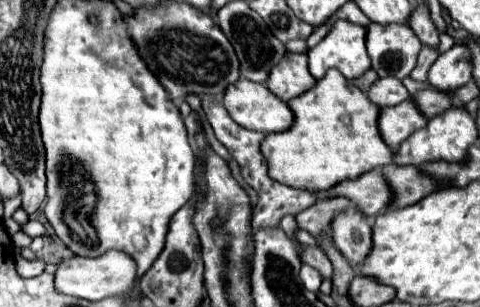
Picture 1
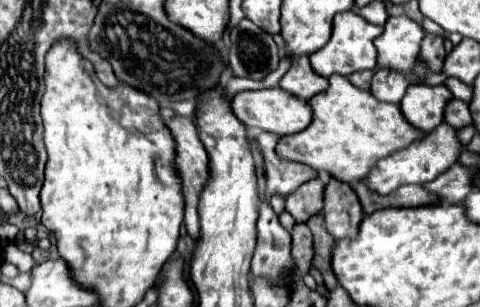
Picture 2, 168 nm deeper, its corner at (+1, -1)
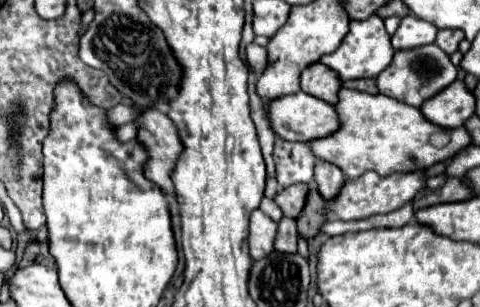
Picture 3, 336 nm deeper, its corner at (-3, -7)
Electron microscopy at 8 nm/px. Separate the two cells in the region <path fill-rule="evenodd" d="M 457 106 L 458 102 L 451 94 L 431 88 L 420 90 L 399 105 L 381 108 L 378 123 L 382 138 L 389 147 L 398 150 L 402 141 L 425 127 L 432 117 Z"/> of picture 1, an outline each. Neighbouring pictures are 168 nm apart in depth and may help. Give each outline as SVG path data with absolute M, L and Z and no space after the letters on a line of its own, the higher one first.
M436 89L420 90L413 95L414 101L417 102L423 116L427 119L440 116L440 113L445 113L447 109L457 108L458 102L454 100L451 94L436 91Z
M410 96L399 105L381 108L378 123L385 143L392 149L398 150L402 141L418 129L425 127L428 121L429 119L423 116L413 96Z

